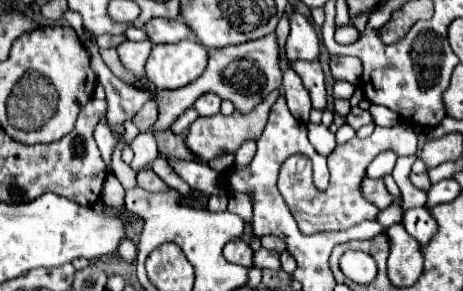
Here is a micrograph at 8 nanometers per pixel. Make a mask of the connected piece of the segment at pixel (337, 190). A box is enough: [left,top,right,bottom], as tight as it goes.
[279,123,417,233]

